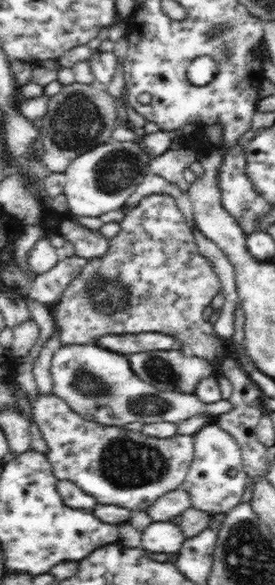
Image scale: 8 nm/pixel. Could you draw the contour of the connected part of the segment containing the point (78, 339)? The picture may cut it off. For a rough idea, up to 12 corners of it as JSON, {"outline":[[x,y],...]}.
{"outline":[[175,199],[126,212],[51,315],[62,345],[161,333],[217,365],[222,289]]}

